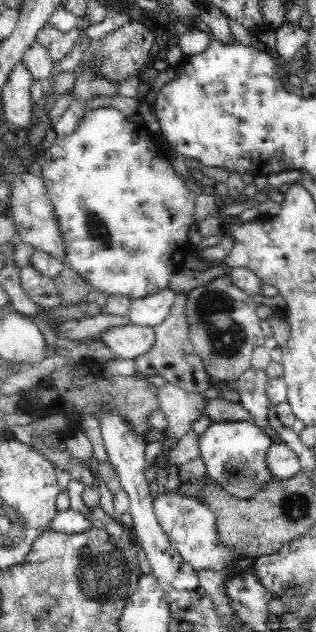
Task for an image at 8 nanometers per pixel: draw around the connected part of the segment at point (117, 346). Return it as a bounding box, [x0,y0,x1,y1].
[100,323,154,360]

